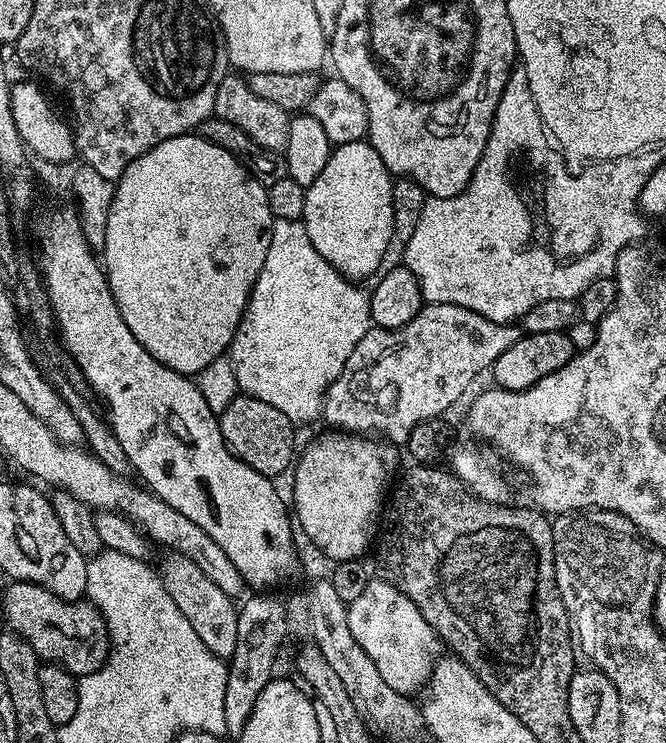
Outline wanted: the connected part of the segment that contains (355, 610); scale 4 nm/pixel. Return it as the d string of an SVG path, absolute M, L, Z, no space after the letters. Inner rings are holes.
M379 578L369 579L362 594L348 605L348 621L350 622L350 634L354 634L354 642L358 642L358 646L362 646L362 650L366 650L366 654L370 656L370 662L374 662L374 666L378 666L378 674L382 674L384 681L393 690L398 690L403 696L411 697L412 692L418 691L419 688L421 691L431 680L432 667L436 665L436 661L441 655L442 641L430 626L430 622L426 622L426 618L422 618L422 614L414 606L414 602L410 602L410 598L406 598L406 594L399 592L394 585L387 584L385 580Z

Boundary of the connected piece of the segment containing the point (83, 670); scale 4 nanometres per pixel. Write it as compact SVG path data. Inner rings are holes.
M13 580L7 586L9 588L4 592L4 620L8 624L5 625L11 631L17 632L35 650L41 661L63 665L63 668L76 678L94 674L103 664L108 663L108 627L102 614L87 599L63 600L50 590L25 580Z

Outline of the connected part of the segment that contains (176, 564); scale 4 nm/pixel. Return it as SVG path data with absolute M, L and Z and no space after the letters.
M168 554L161 564L158 564L158 575L164 581L170 598L174 598L174 606L186 614L186 622L194 626L198 638L206 642L206 650L214 653L218 659L231 661L234 646L238 643L238 604L233 597L228 596L219 586L214 586L190 558L179 554Z

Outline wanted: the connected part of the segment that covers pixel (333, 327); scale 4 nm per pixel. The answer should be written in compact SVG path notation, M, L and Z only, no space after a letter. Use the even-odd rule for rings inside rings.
M273 219L270 250L266 262L252 287L246 310L226 355L231 360L239 391L262 402L270 402L274 410L282 410L293 425L319 421L324 411L324 396L328 387L338 378L346 358L358 346L366 331L366 313L370 299L359 283L343 276L310 242L303 219L284 221Z

